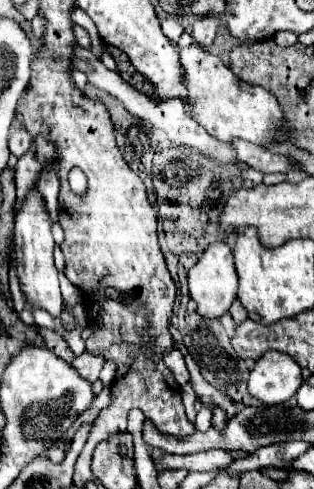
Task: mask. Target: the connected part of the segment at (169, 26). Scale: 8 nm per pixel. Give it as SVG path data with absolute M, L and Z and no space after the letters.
M164 18L164 20L162 20L162 30L164 30L164 34L166 34L174 44L178 42L178 38L180 38L182 32L184 32L182 24L180 24L176 18Z

